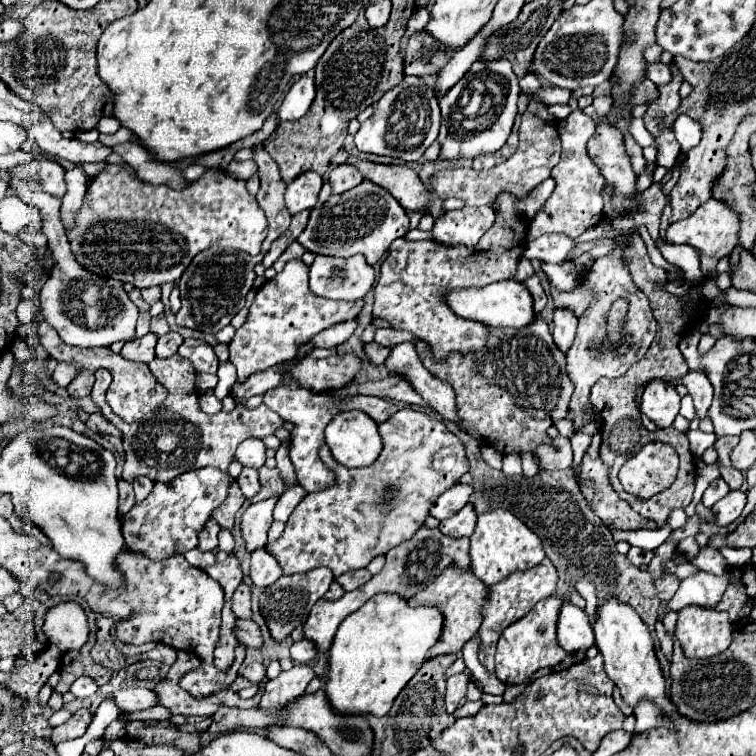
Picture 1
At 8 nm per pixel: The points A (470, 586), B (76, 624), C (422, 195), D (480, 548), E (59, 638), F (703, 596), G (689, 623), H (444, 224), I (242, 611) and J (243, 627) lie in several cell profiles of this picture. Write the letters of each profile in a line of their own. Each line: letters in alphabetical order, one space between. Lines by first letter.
A
B E
C
D
F
G
H
I
J

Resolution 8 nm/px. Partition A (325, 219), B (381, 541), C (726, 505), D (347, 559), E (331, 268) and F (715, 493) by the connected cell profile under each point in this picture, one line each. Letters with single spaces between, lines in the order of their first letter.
A
B D
C
E
F

